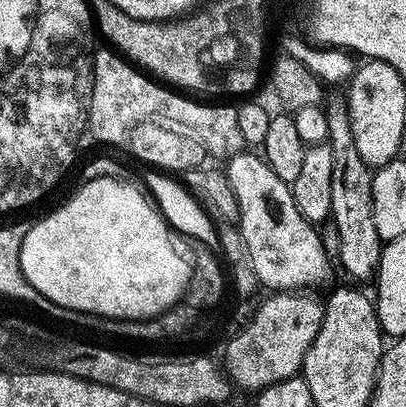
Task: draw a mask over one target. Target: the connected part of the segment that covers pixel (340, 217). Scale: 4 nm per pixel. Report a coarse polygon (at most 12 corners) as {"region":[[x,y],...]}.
{"region":[[348,113],[327,114],[330,219],[339,262],[376,273],[372,169],[355,149]]}

